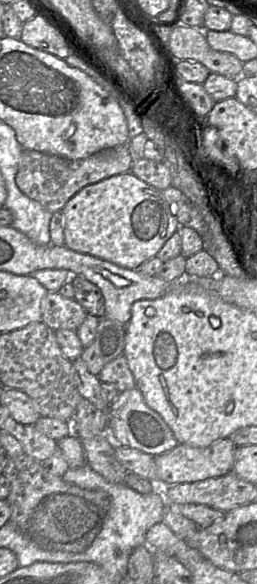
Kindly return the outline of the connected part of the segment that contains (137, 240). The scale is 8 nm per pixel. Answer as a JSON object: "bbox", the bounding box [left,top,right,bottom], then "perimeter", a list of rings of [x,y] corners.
{"bbox":[62,172,179,269],"perimeter":[[[132,172],[114,175],[83,187],[62,209],[65,216],[64,244],[76,252],[90,254],[124,268],[137,269],[143,262],[155,257],[179,229],[179,222],[171,213],[171,206],[162,191]]]}

